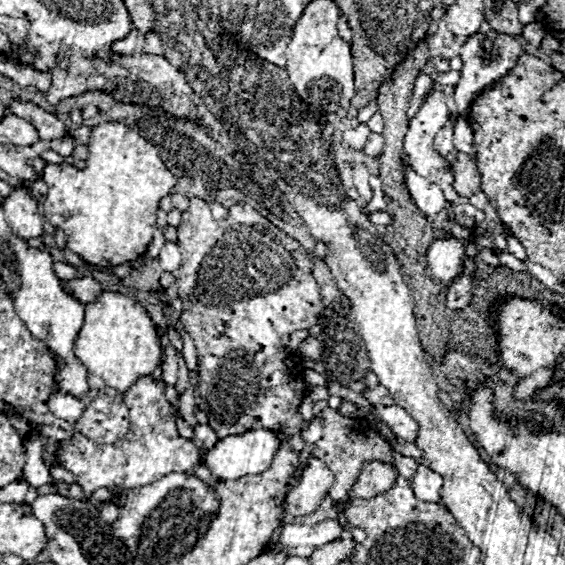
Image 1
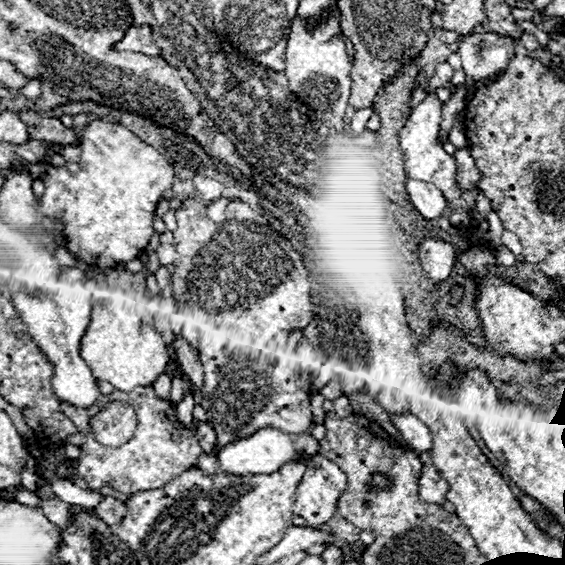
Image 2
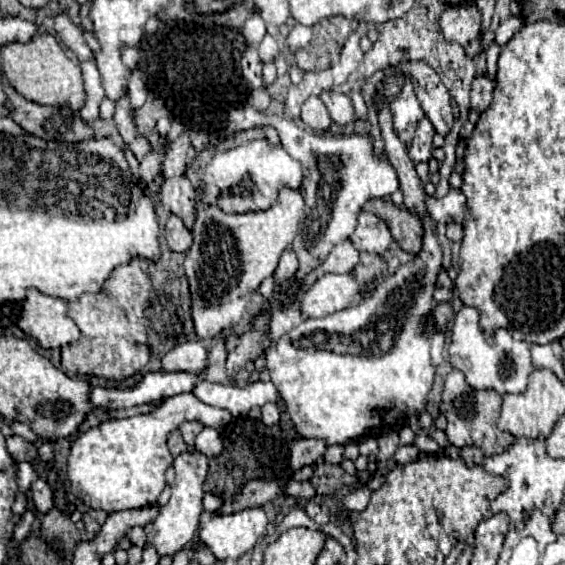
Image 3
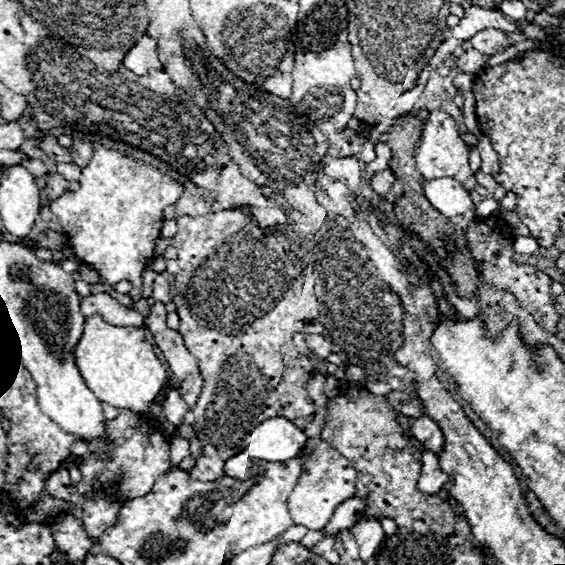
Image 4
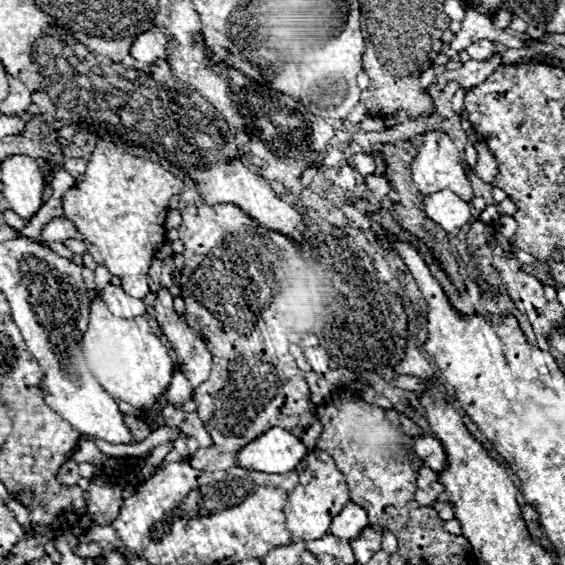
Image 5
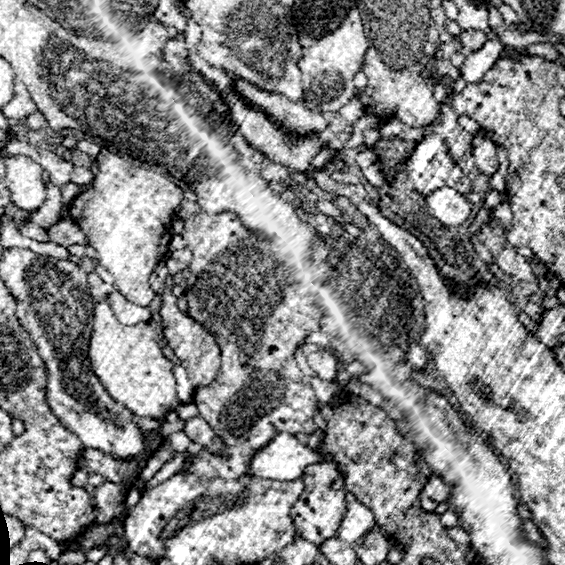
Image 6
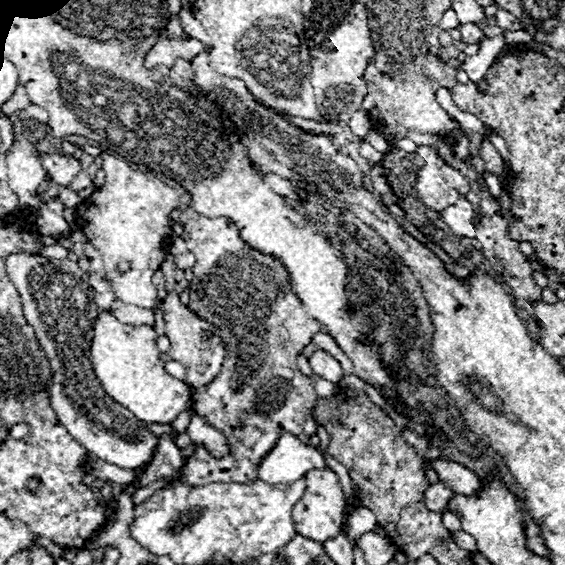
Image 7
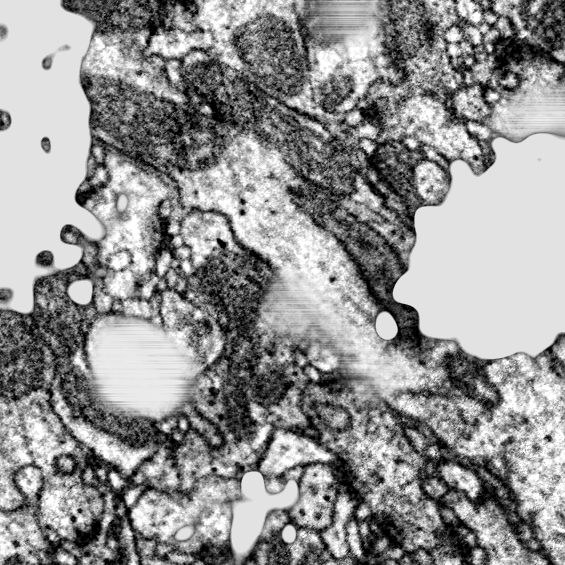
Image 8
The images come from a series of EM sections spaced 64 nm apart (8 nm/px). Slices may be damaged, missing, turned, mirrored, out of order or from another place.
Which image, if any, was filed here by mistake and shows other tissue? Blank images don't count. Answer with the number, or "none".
3

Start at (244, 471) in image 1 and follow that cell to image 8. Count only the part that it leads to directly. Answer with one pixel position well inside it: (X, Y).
(285, 450)

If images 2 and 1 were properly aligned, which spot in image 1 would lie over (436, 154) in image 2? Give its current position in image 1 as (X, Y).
(441, 155)

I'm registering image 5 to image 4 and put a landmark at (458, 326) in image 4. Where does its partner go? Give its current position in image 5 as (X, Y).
(453, 337)

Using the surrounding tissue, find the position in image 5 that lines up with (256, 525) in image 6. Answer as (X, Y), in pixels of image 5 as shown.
(252, 520)

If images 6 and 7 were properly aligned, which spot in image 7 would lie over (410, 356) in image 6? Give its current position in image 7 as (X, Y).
(419, 368)

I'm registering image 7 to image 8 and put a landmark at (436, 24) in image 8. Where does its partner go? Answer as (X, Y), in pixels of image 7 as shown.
(431, 17)

